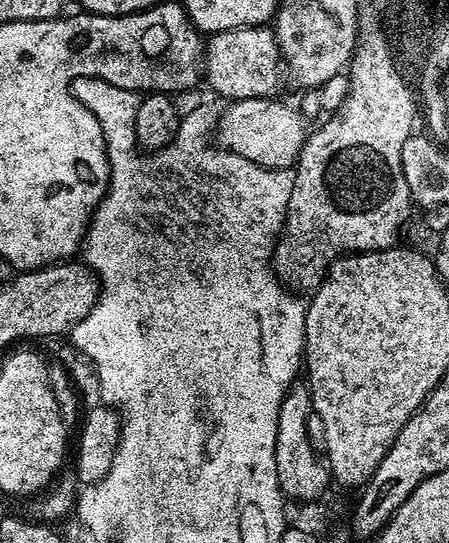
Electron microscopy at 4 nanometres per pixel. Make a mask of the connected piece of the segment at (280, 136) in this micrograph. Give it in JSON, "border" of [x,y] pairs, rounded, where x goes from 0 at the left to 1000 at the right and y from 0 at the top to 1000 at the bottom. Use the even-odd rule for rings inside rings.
{"border":[[[555,180],[528,184],[503,193],[506,208],[490,212],[488,227],[474,238],[486,271],[526,280],[537,291],[579,302],[606,313],[648,313],[664,304],[675,262],[684,256],[686,238],[675,238],[675,221],[621,180]]]}

